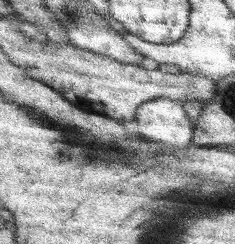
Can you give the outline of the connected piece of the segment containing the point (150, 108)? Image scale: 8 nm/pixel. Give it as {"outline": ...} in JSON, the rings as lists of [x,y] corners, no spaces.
{"outline":[[[168,97],[155,99],[144,103],[137,110],[134,120],[121,122],[131,134],[138,134],[146,141],[156,143],[163,151],[187,149],[194,141],[196,128],[183,104]]]}

